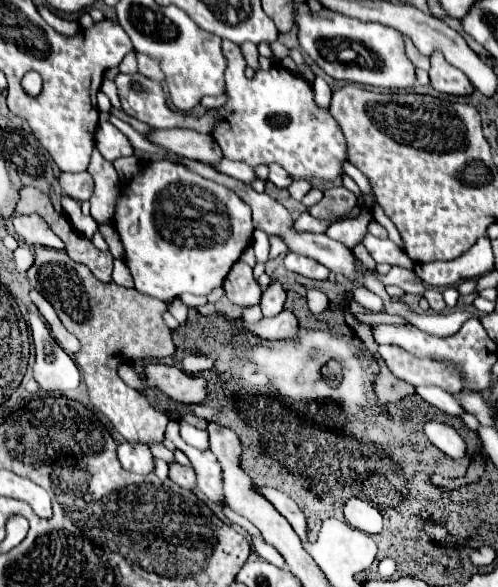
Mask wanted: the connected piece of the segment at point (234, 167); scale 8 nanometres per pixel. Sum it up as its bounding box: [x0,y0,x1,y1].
[215,158,257,184]

